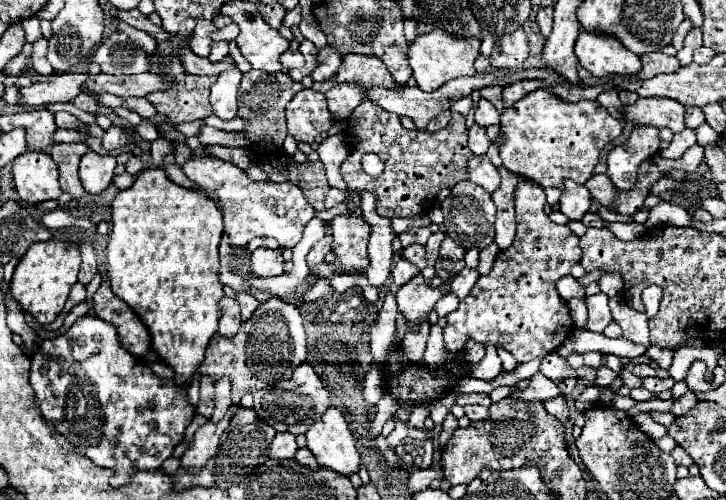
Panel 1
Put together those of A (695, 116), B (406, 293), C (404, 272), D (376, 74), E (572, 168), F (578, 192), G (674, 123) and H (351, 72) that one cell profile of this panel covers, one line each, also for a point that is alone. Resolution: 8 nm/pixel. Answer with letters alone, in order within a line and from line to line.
A
B
C
D H
E
F
G

